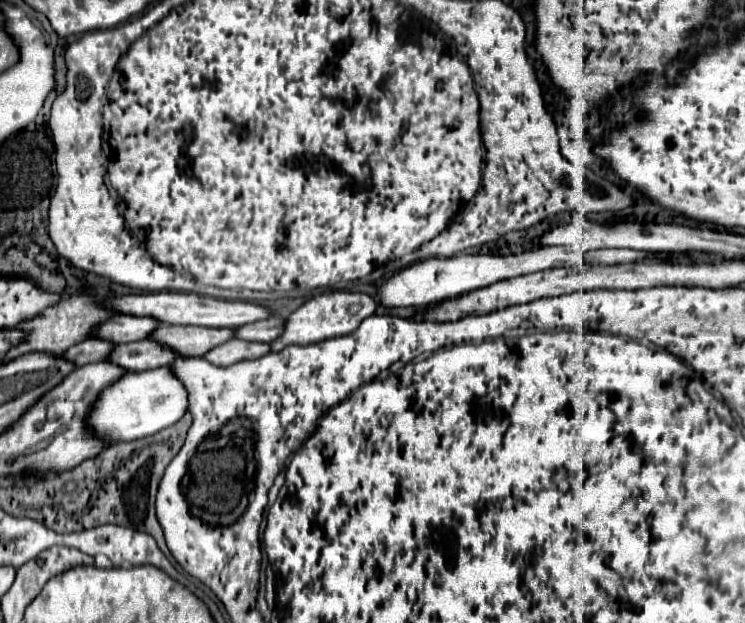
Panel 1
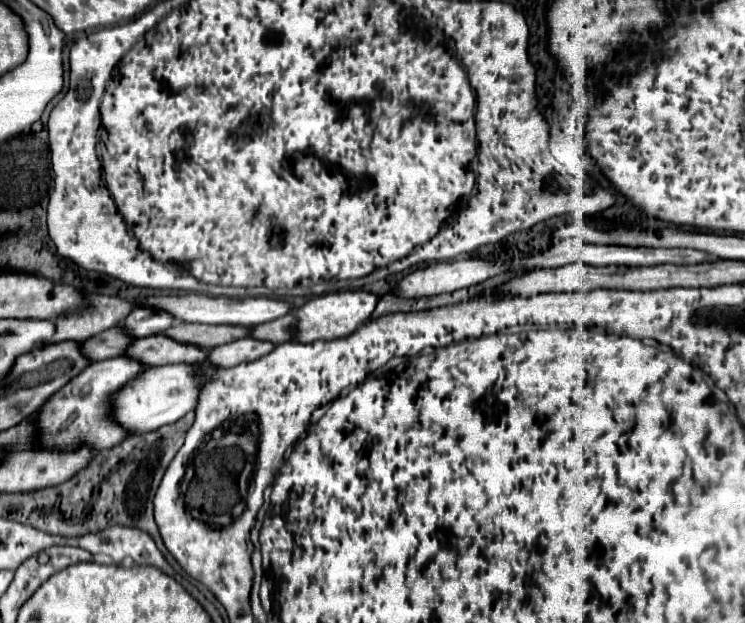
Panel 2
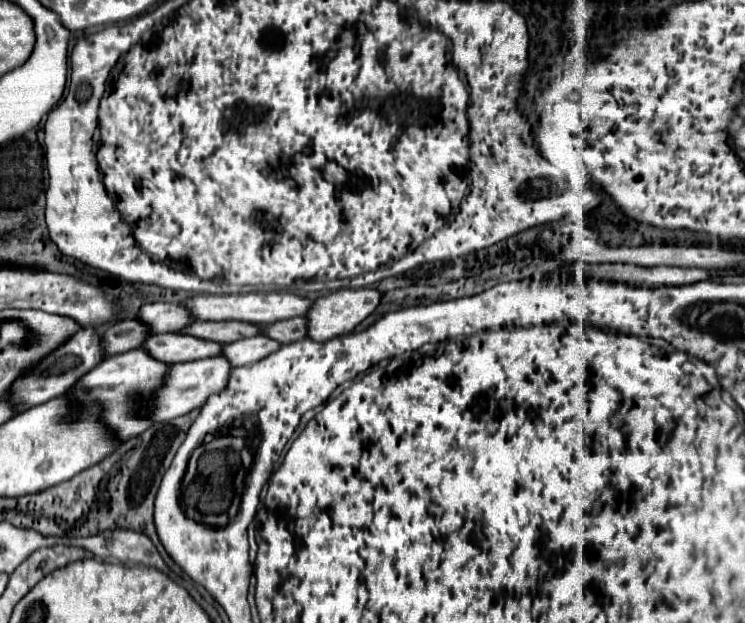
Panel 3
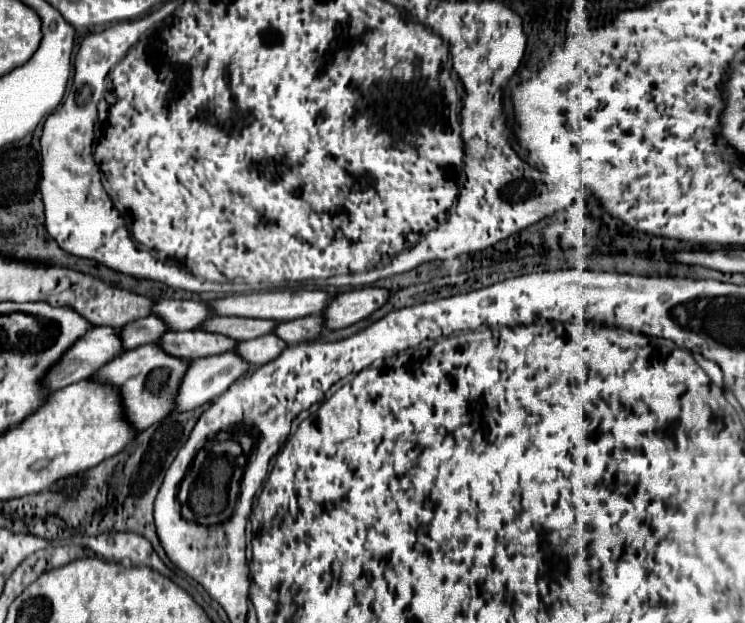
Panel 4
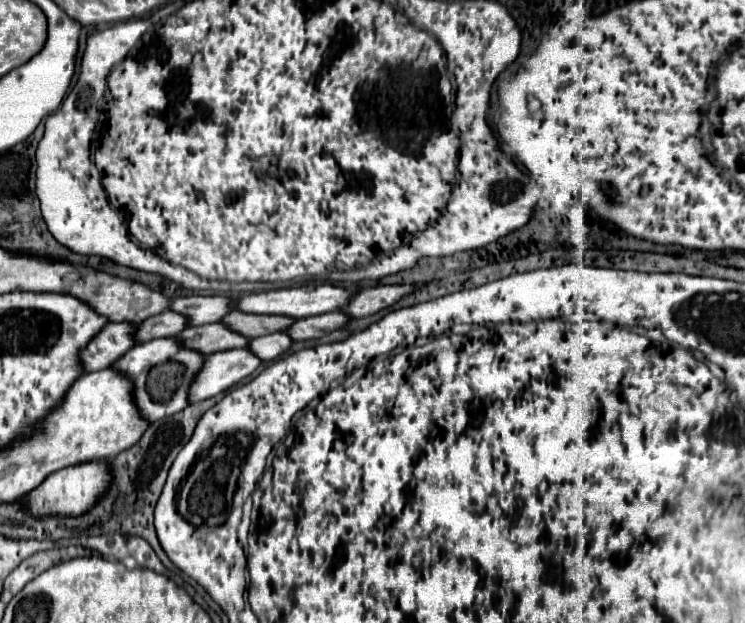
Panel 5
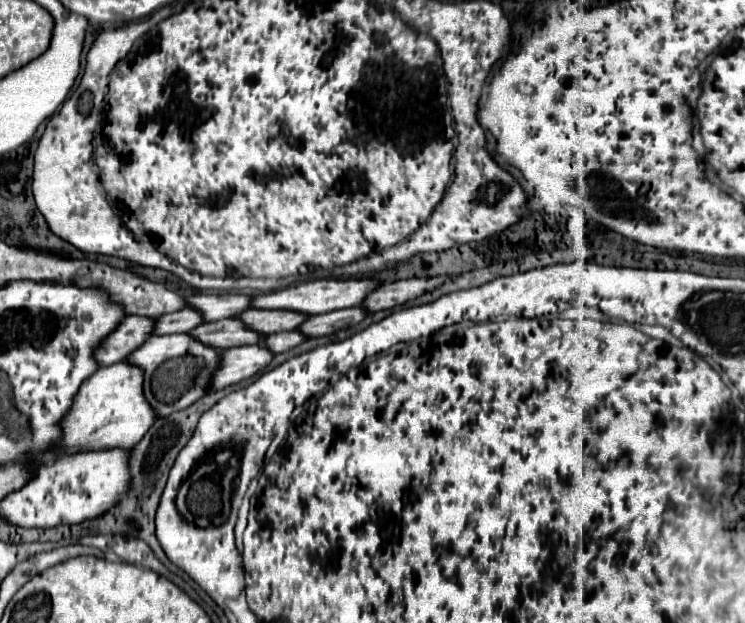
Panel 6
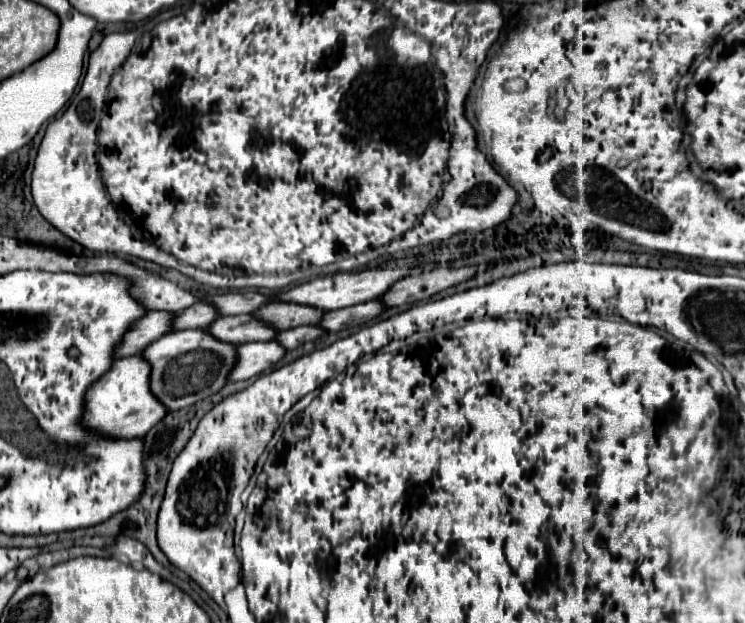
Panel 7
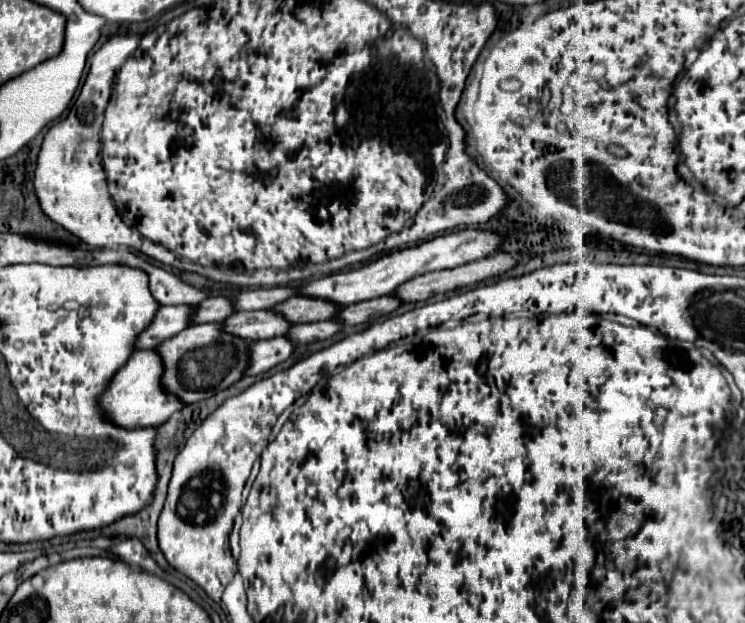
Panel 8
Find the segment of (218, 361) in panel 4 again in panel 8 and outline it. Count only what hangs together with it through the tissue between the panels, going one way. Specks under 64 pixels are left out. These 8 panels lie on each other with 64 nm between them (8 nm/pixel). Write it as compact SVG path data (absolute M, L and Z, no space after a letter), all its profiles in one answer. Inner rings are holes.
M286 336L252 342L250 344L250 370L246 372L246 376L268 372L276 364L290 358L292 352L294 352L294 344Z

